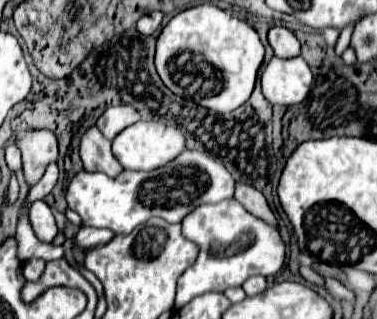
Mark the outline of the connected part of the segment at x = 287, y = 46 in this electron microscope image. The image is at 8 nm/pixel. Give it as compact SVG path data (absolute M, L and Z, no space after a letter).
M274 26L268 32L268 42L278 58L296 58L300 56L300 42L298 38L284 26Z

